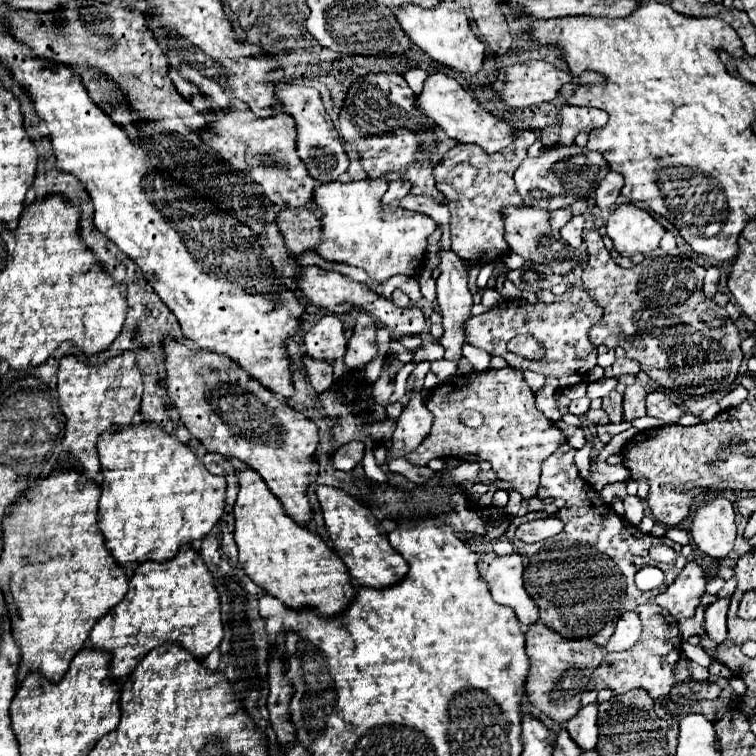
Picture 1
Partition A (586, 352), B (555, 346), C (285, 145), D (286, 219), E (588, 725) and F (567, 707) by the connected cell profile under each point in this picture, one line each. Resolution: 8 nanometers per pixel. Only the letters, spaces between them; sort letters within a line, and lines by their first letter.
A B
C
D
E
F

